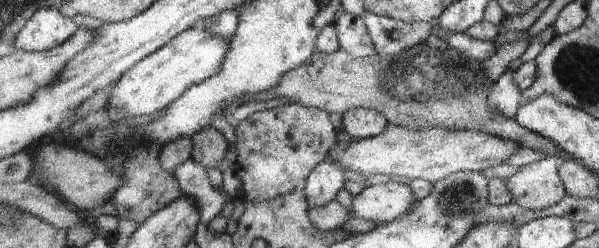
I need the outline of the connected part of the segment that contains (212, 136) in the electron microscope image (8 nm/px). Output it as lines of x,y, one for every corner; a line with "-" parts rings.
209,126
193,137
194,158
203,163
208,169
218,168
229,154
229,142
225,134

